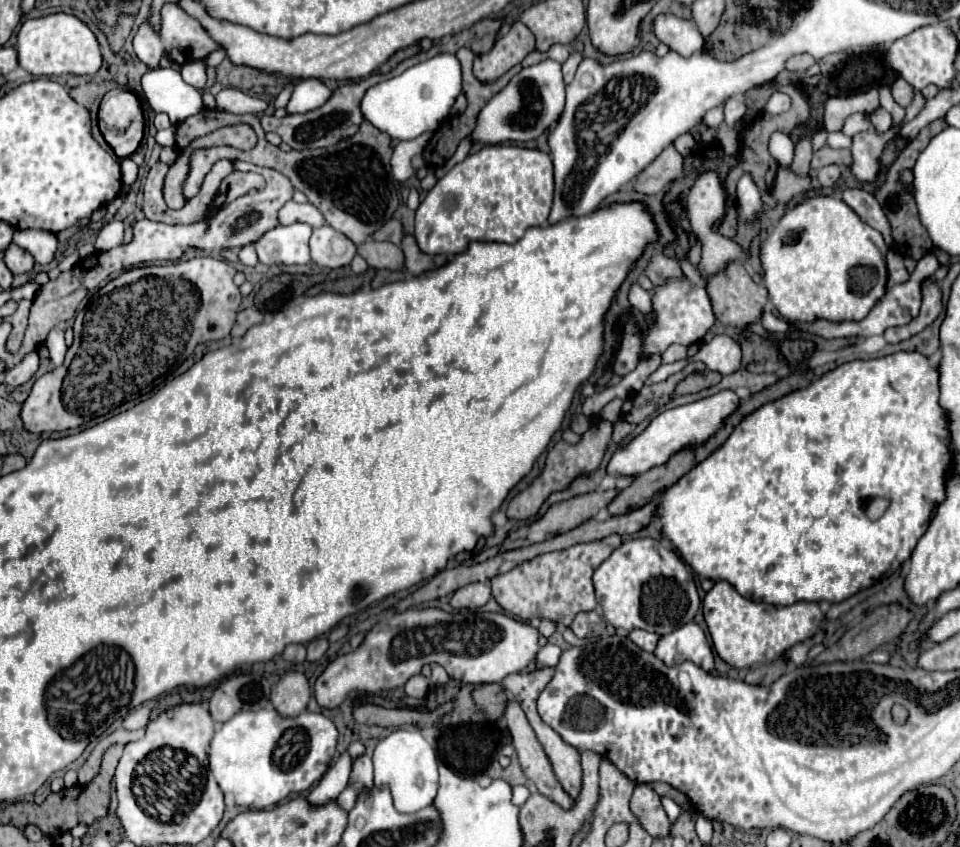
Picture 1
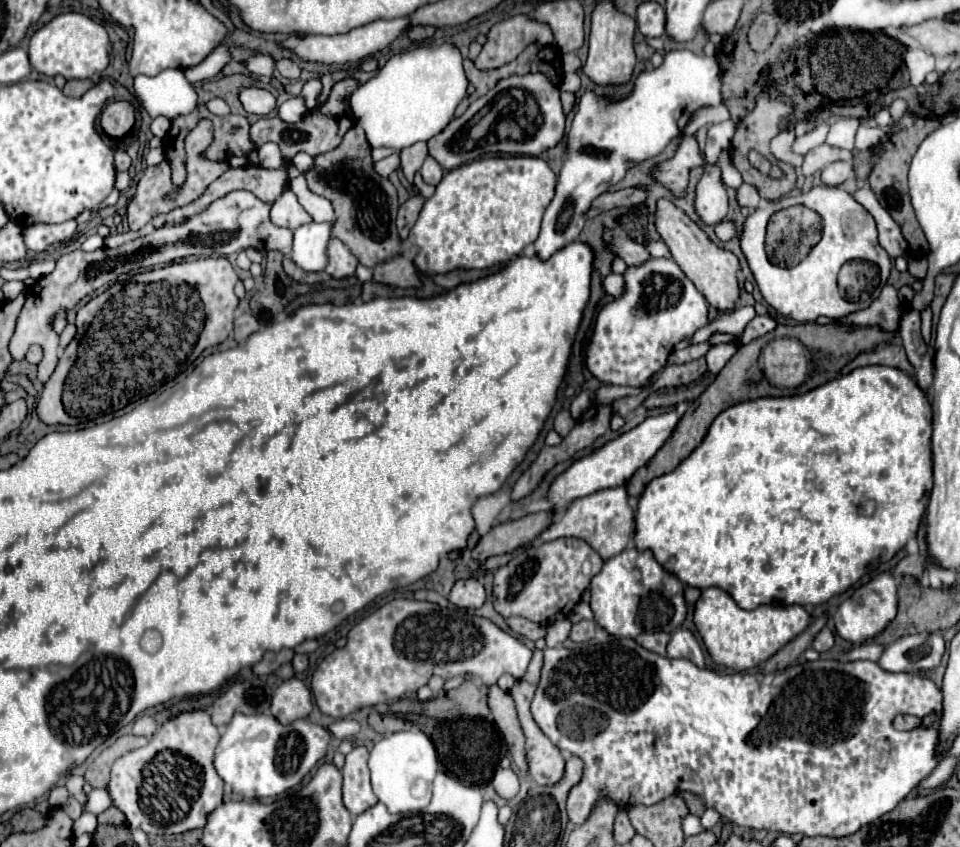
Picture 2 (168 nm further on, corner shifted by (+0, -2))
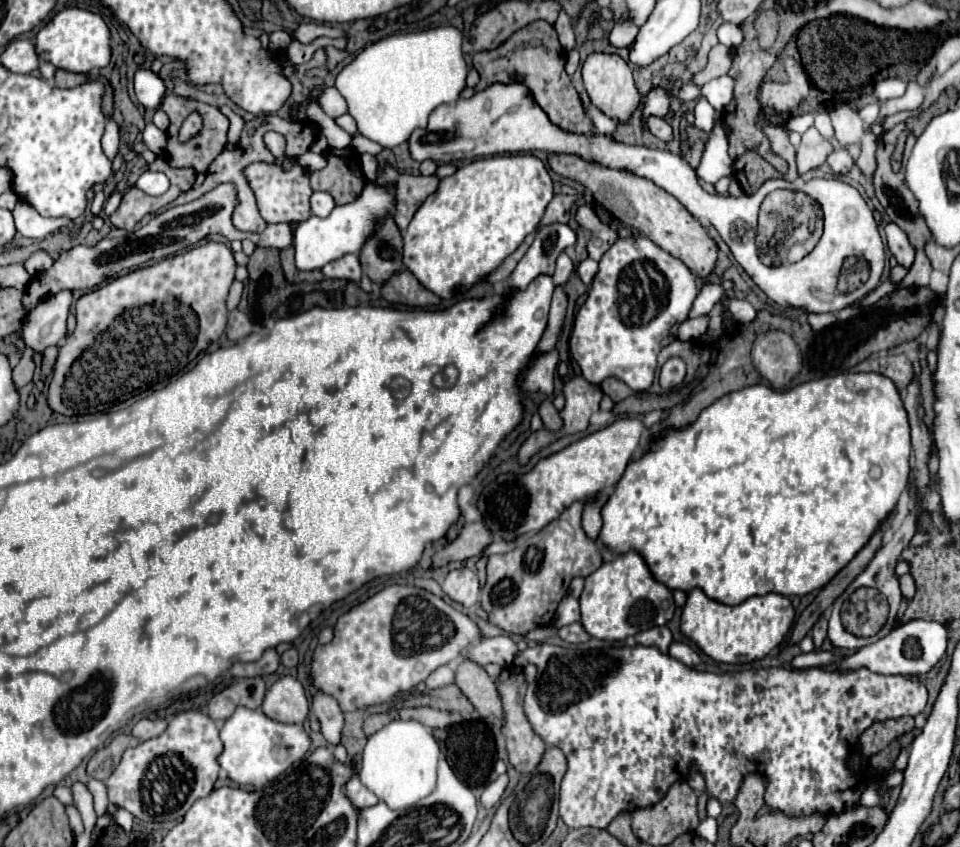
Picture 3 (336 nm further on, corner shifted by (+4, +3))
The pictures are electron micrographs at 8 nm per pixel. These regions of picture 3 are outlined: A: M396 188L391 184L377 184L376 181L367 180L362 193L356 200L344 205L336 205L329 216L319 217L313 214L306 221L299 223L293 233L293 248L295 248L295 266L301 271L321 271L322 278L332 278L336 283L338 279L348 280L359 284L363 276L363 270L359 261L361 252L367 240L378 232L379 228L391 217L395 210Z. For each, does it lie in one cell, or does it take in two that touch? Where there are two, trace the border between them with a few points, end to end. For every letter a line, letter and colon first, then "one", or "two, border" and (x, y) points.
A: two, border (357, 254), (348, 253), (333, 259), (326, 263), (321, 270)

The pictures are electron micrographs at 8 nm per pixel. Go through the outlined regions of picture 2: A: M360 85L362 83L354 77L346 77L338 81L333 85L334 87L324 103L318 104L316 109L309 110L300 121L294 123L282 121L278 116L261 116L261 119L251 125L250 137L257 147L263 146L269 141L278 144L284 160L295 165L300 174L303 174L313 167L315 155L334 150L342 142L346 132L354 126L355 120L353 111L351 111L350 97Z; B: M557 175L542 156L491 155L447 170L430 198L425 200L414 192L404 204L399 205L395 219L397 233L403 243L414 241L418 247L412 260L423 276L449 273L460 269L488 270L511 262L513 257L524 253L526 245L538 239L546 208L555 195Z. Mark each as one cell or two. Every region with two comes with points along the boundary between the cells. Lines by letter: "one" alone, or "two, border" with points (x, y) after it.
A: two, border (312, 158), (306, 152), (298, 151), (289, 161)
B: two, border (425, 200), (417, 219), (409, 230), (409, 239)

